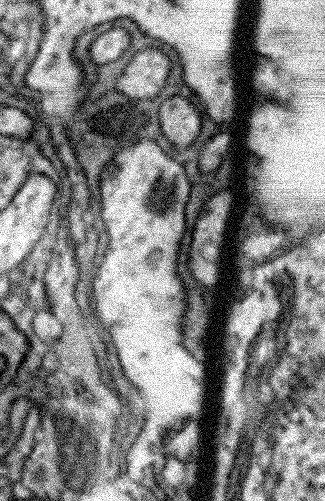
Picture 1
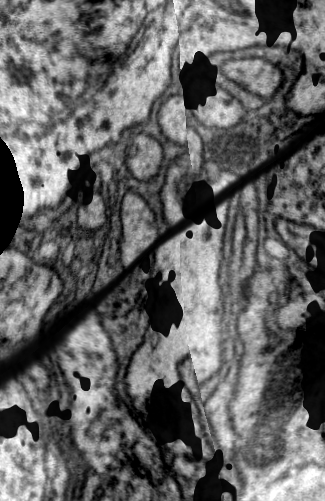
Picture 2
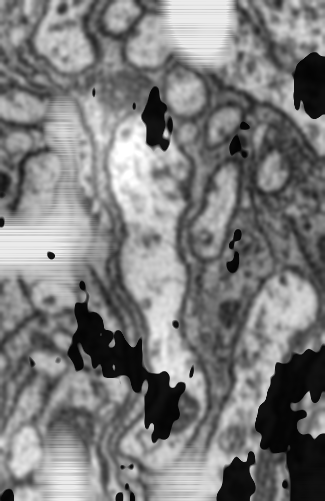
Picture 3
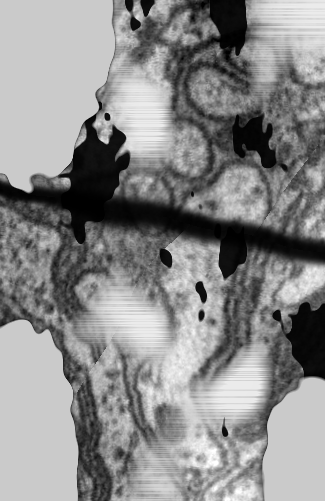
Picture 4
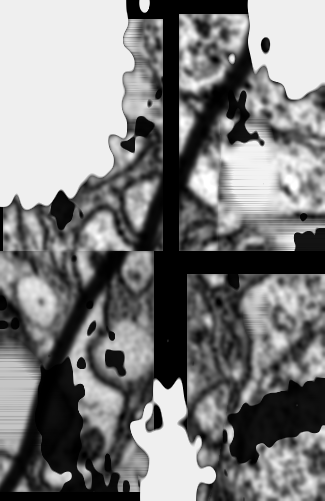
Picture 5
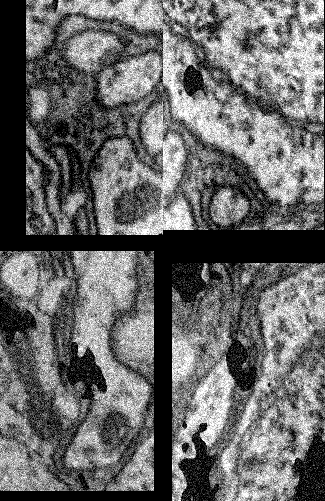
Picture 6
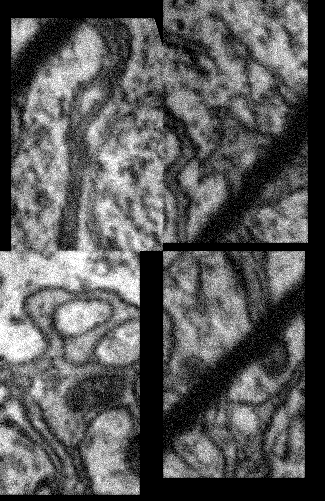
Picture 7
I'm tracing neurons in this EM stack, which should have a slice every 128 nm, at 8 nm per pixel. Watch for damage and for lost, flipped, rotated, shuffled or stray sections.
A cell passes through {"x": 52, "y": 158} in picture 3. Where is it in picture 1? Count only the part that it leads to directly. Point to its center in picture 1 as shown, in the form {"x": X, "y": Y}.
{"x": 15, "y": 233}

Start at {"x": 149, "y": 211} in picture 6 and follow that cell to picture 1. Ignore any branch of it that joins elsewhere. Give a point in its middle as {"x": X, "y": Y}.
{"x": 145, "y": 190}

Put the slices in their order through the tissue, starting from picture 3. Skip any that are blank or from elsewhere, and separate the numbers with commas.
3, 1, 7, 2, 4, 6, 5

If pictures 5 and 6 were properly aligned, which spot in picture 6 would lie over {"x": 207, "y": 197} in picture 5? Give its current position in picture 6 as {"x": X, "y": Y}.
{"x": 205, "y": 148}

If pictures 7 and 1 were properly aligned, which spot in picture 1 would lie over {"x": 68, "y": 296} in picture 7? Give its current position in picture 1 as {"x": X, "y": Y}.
{"x": 88, "y": 38}

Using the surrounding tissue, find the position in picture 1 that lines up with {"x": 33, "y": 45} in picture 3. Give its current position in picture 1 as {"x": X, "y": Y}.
{"x": 41, "y": 66}

